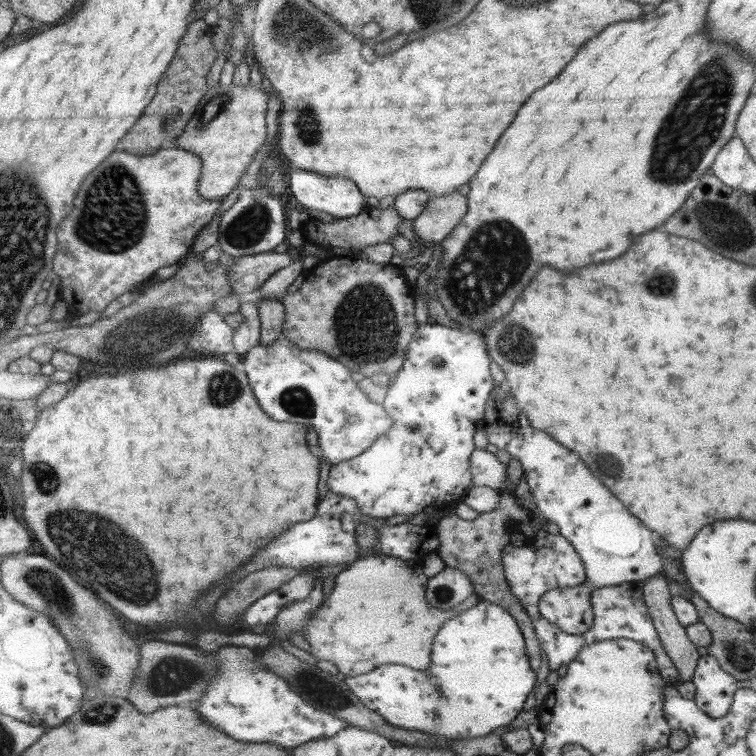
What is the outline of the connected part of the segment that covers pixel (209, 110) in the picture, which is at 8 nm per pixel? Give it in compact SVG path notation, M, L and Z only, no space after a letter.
M231 83L230 86L216 85L208 89L206 95L200 100L196 112L192 115L184 132L174 141L172 145L183 148L188 152L196 154L202 160L201 175L197 189L200 196L211 201L223 200L234 190L240 177L254 161L256 153L267 140L267 122L265 119L268 108L268 94L254 83L240 88Z

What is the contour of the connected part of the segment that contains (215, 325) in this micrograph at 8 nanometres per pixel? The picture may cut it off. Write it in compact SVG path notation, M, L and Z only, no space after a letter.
M211 308L196 323L187 346L200 355L225 355L233 352L234 331L223 321L223 316Z

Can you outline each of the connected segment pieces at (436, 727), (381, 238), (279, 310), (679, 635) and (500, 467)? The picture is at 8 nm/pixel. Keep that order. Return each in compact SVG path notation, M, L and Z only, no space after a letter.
M481 600L476 606L462 610L458 614L455 614L450 620L447 620L436 633L434 641L432 641L431 650L432 662L430 662L430 666L426 672L383 664L372 670L372 672L346 677L343 681L366 708L377 712L386 722L400 728L404 727L405 729L417 732L436 734L437 736L444 736L445 738L478 738L489 735L492 730L499 726L510 724L523 710L524 701L536 684L536 672L531 669L531 664L529 663L529 658L526 653L525 639L523 638L522 631L516 619L507 610L504 610L504 607L492 604L487 600Z
M365 206L360 214L345 219L337 219L332 223L326 223L319 219L309 218L299 228L303 233L305 240L317 247L323 247L331 250L349 250L355 255L366 245L375 245L380 243L388 243L393 236L400 235L398 225L404 222L395 207L381 209L381 207Z
M262 298L256 303L259 308L261 320L262 344L272 344L283 334L283 322L285 319L285 308L281 298Z
M662 573L652 576L650 580L646 580L641 584L643 590L643 599L645 605L648 607L649 615L653 620L655 629L657 630L659 640L661 641L664 651L672 659L675 667L678 669L679 677L682 682L690 681L694 674L698 659L701 657L698 654L697 647L688 640L686 627L682 626L673 611L671 605L671 598L673 597L670 592L670 585L666 582L666 578Z
M475 448L470 455L470 470L473 484L498 489L511 494L516 484L507 482L507 466L500 463L494 453Z

